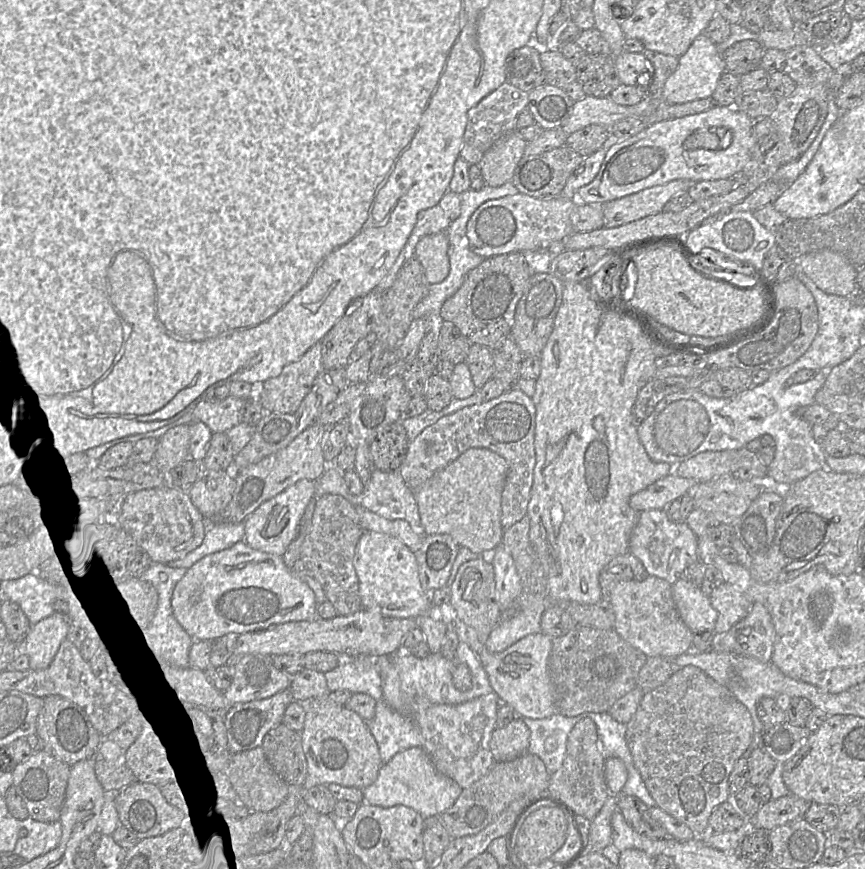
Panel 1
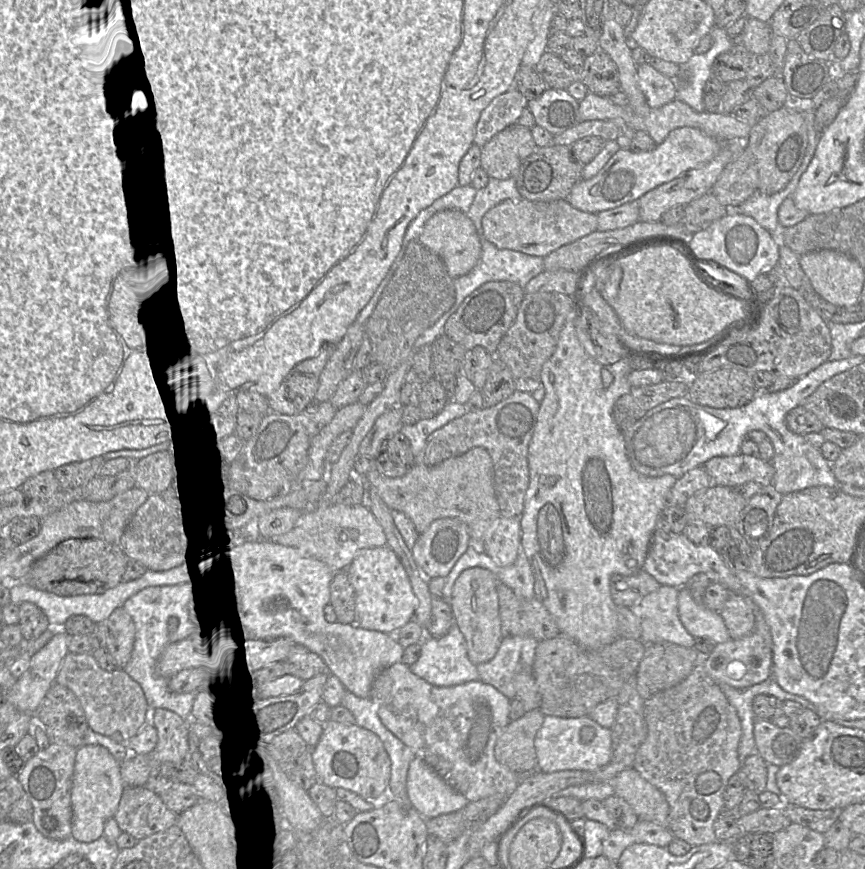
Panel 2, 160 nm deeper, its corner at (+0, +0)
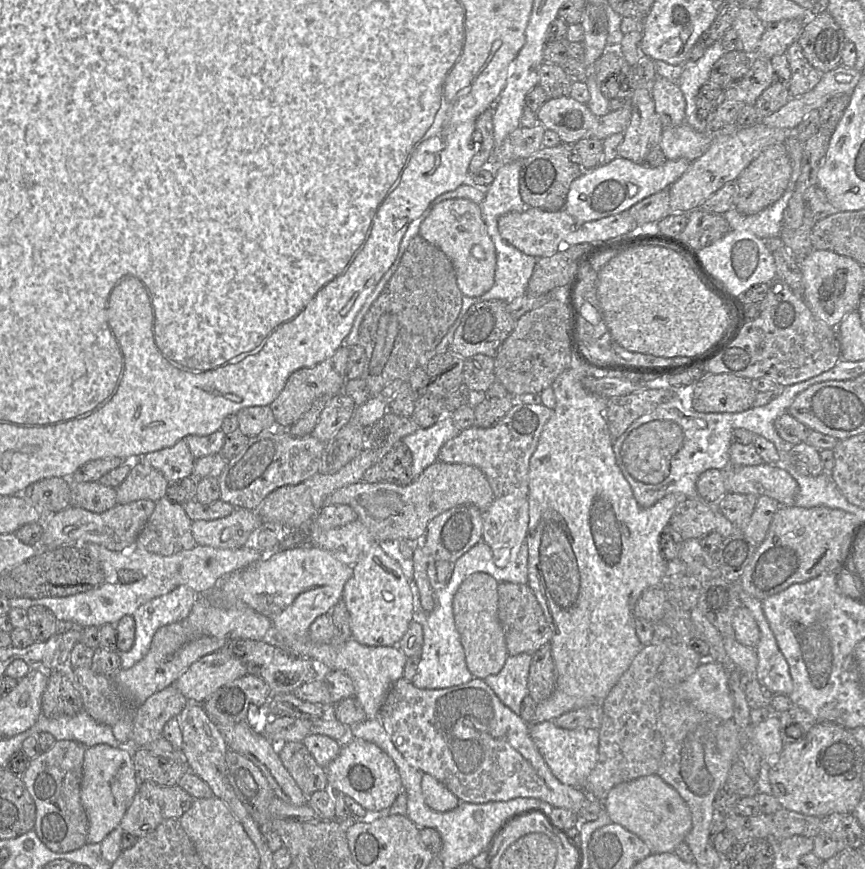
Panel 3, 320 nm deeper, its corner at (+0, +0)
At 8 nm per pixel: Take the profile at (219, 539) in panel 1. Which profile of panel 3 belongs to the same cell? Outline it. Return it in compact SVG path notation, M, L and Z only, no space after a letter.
M145 576L130 584L122 584L116 580L108 579L98 587L87 592L66 597L40 599L13 598L10 599L10 606L11 608L23 608L27 610L31 606L41 605L50 609L58 621L71 621L77 628L86 626L100 628L105 624L115 626L122 617L126 615L132 616L141 605L169 593L176 587L172 582L154 576Z

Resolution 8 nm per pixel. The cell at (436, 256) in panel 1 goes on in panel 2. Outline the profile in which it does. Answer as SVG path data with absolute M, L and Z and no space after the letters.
M455 209L442 210L431 216L426 221L418 241L441 258L453 279L468 274L481 256L481 243L473 222L466 214Z

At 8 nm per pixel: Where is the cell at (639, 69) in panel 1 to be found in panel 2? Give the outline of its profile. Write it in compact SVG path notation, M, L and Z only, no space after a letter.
M649 63L637 68L638 83L651 109L659 108L677 97L676 81L654 69Z

